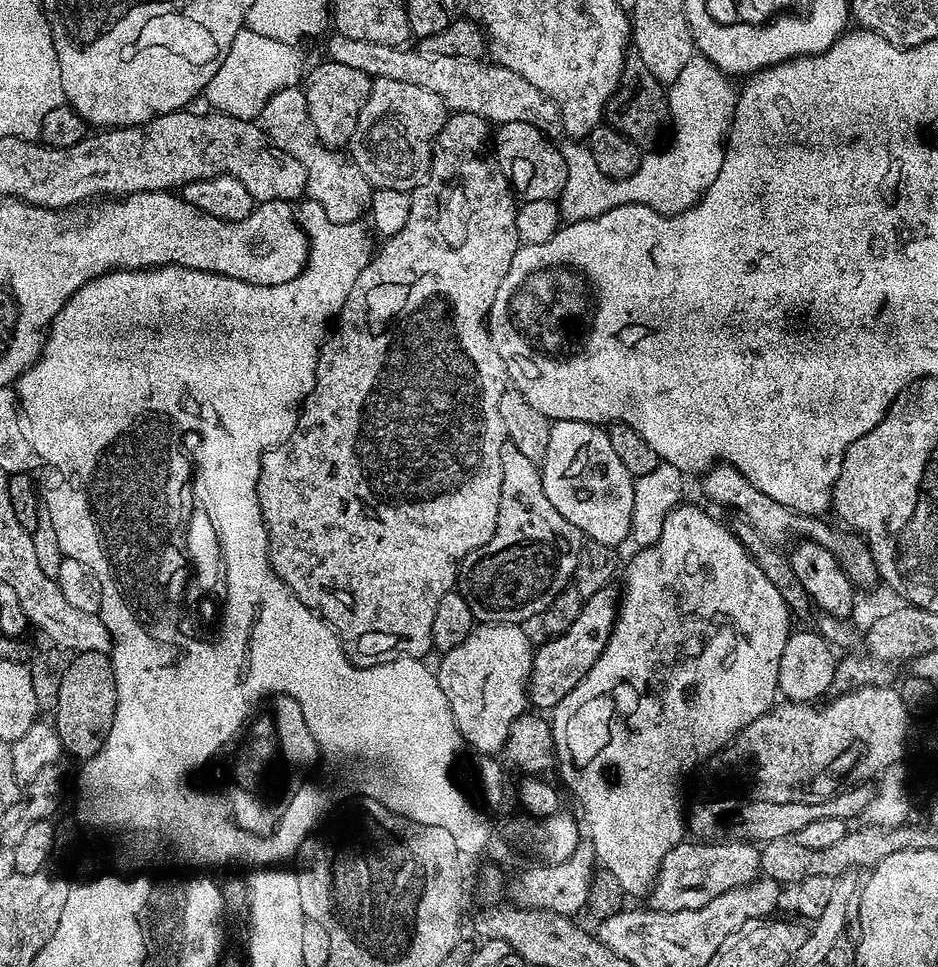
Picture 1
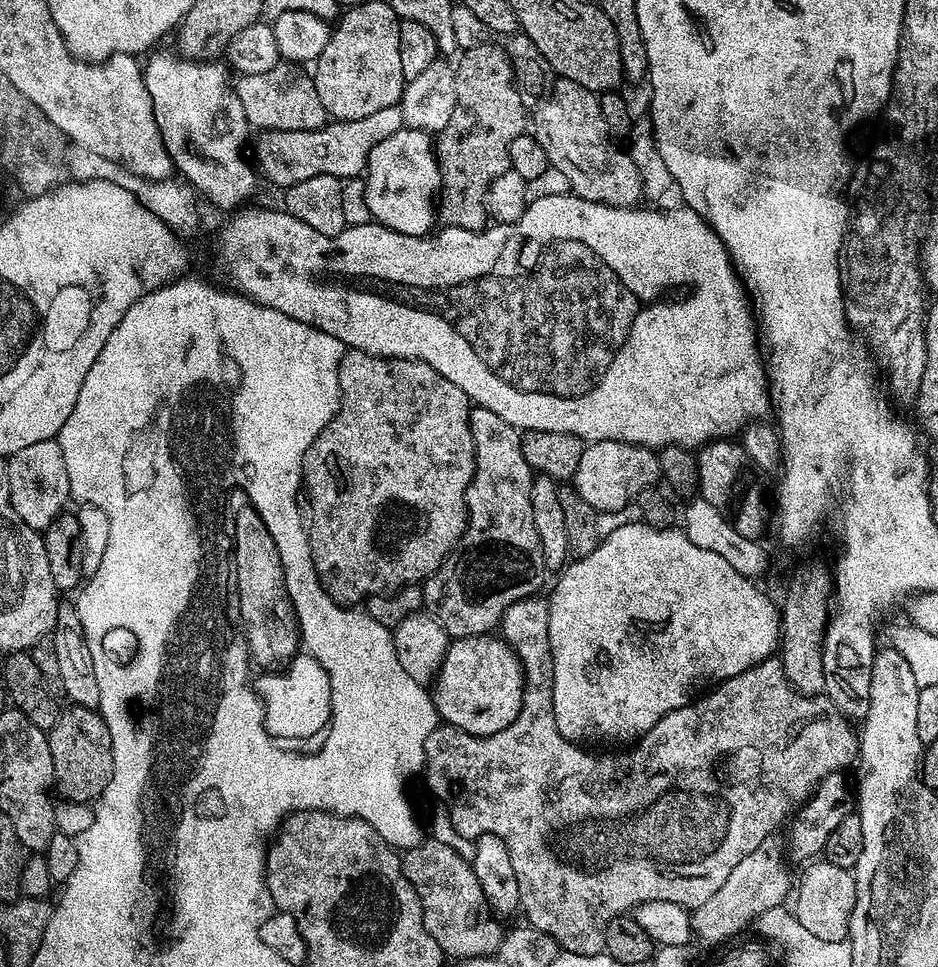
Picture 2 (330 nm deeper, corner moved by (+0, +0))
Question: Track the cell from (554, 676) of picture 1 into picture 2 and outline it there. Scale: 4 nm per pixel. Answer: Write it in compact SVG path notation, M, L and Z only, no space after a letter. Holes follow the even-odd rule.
M499 635L461 636L449 643L444 655L444 662L436 673L434 689L431 693L432 703L436 706L437 717L442 718L445 725L462 730L471 736L489 736L498 734L518 718L522 710L524 697L524 668L514 650Z

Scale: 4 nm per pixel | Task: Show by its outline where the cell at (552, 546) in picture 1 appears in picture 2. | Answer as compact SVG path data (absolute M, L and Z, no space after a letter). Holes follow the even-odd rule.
M479 406L469 411L468 421L476 447L476 469L466 490L468 523L460 543L445 558L444 565L422 584L423 611L435 618L452 638L491 633L499 625L506 610L514 606L514 602L535 596L541 591L539 588L543 586L546 577L542 542L538 542L538 530L534 527L534 506L530 506L534 473L526 458L522 458L521 433L510 426L506 418L498 418L494 410Z

